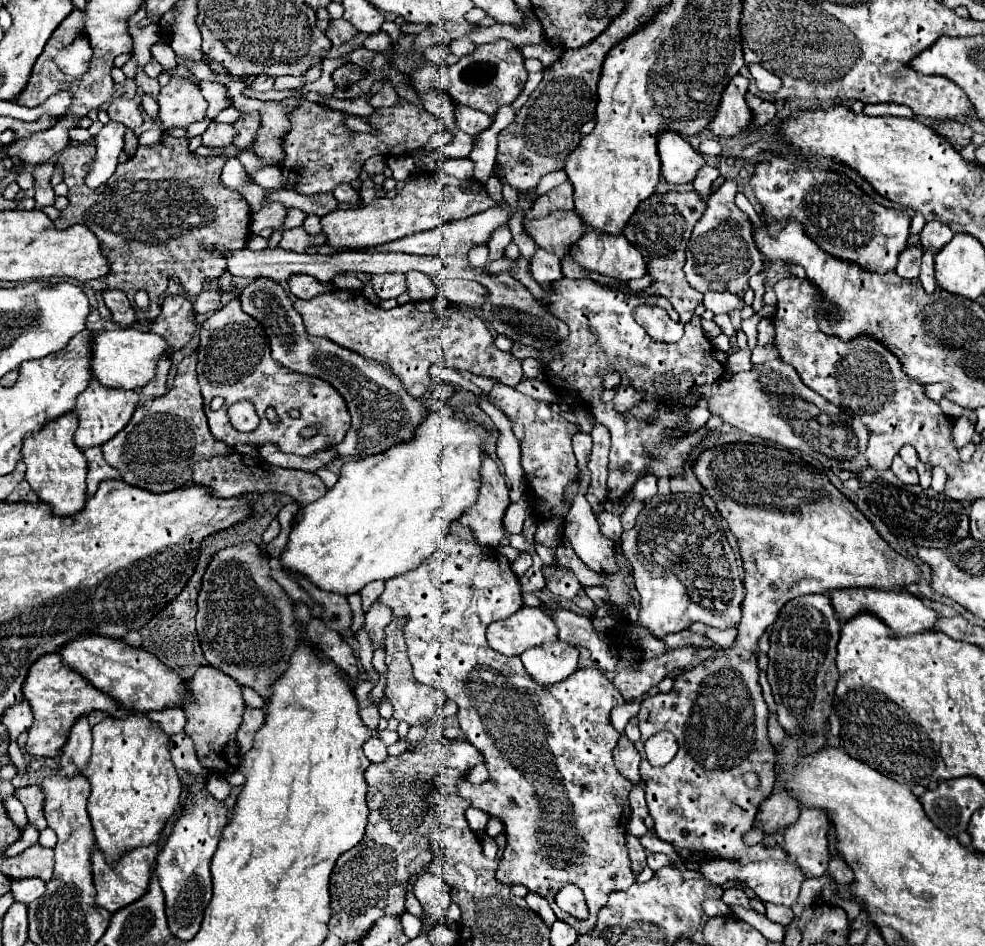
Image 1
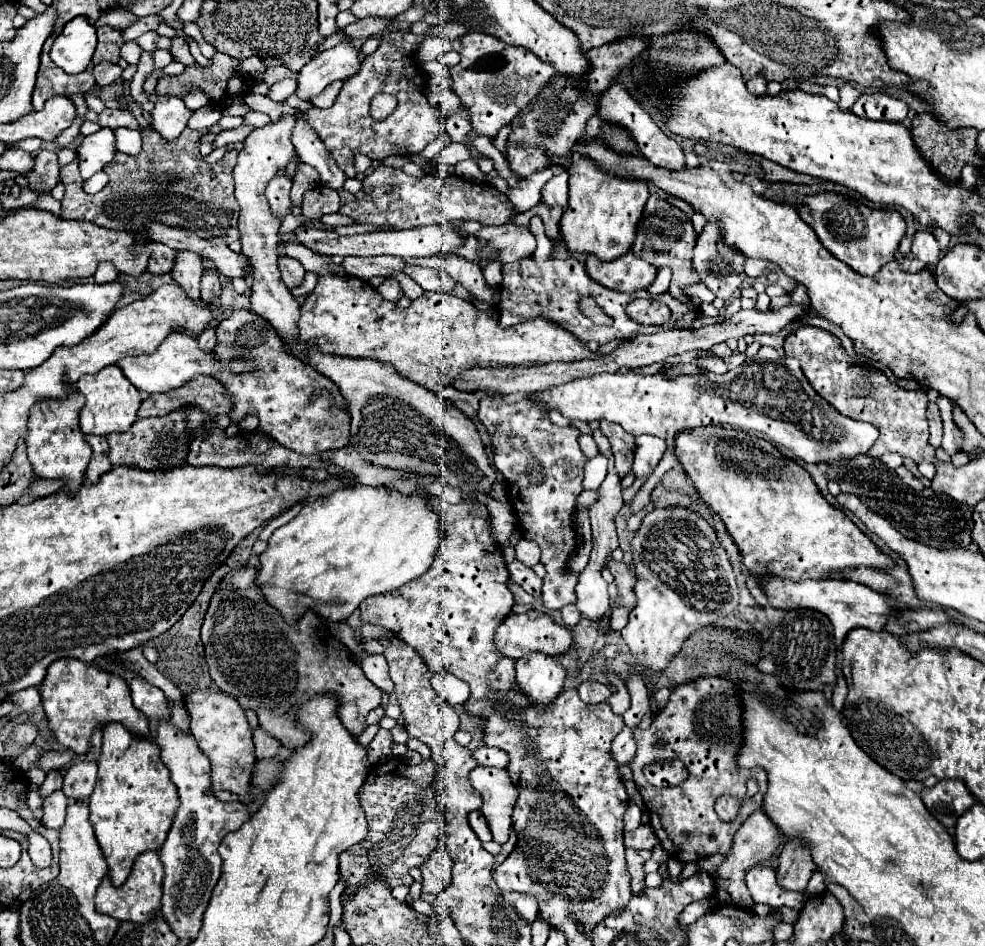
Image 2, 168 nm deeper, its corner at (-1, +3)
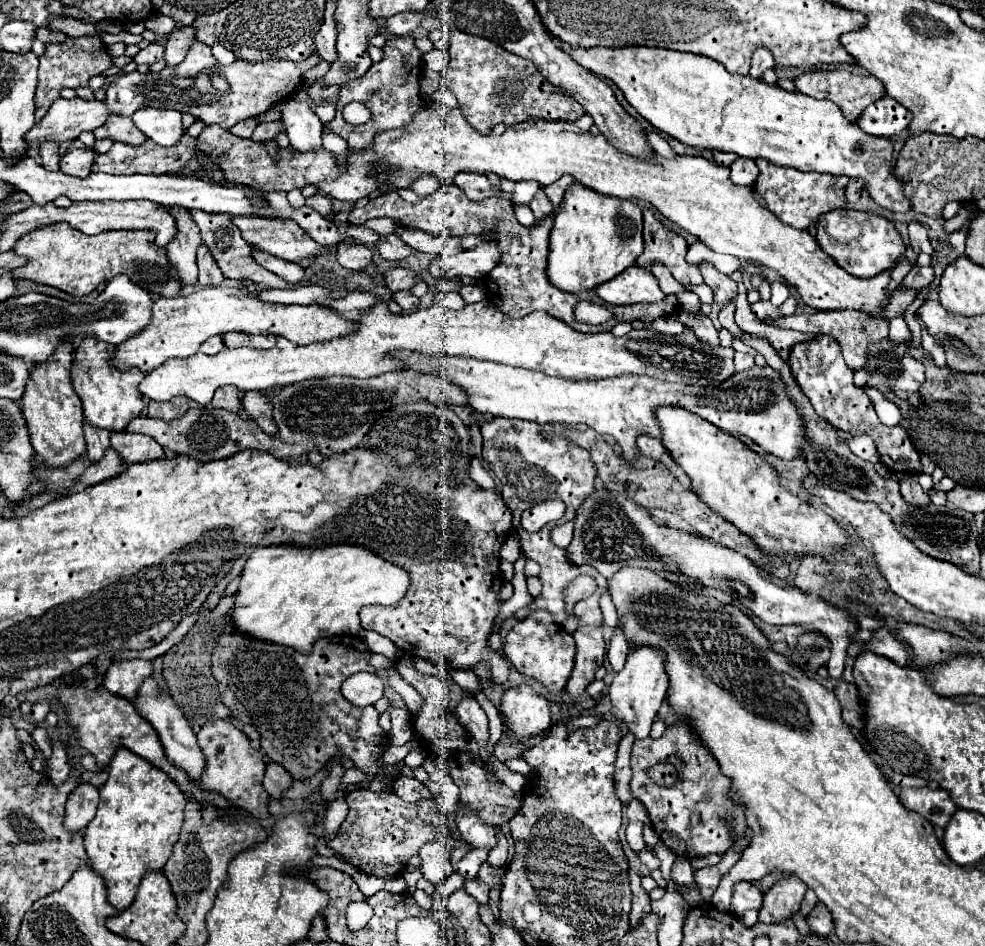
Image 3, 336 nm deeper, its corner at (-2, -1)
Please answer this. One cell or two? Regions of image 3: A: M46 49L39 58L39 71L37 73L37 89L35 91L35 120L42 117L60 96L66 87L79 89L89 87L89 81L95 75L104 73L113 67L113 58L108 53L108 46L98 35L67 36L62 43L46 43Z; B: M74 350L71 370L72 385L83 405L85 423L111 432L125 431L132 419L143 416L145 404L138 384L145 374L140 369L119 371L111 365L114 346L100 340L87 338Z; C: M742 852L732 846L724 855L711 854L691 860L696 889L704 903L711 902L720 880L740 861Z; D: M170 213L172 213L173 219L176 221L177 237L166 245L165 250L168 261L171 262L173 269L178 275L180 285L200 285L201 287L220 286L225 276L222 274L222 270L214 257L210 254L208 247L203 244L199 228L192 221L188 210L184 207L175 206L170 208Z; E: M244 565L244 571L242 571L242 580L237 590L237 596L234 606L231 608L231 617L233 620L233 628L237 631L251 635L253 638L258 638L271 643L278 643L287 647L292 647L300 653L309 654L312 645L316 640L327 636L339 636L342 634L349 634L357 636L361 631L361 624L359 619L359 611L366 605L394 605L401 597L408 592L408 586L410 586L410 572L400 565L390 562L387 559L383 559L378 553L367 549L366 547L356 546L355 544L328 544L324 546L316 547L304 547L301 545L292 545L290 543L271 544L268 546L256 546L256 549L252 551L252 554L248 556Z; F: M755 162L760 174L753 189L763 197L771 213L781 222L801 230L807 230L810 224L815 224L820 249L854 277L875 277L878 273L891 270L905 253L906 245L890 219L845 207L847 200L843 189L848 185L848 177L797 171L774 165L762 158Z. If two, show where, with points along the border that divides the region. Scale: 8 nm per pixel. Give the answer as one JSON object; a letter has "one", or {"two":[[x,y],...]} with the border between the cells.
{"A":"one","B":"one","C":{"two":[[721,855],[718,862],[703,866],[695,871]]},"D":{"two":[[202,244],[197,248],[195,258],[198,270],[197,281],[199,284]]},"E":"one","F":{"two":[[845,207],[827,210],[815,223]]}}

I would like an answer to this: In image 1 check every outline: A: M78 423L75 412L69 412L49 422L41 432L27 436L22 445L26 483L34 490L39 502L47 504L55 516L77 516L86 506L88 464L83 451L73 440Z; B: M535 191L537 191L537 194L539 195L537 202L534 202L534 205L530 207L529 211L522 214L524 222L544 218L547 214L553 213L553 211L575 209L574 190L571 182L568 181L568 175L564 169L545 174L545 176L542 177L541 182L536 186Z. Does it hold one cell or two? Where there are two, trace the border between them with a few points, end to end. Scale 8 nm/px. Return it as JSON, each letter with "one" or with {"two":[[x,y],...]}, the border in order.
{"A":"one","B":{"two":[[567,181],[553,187],[539,195]]}}

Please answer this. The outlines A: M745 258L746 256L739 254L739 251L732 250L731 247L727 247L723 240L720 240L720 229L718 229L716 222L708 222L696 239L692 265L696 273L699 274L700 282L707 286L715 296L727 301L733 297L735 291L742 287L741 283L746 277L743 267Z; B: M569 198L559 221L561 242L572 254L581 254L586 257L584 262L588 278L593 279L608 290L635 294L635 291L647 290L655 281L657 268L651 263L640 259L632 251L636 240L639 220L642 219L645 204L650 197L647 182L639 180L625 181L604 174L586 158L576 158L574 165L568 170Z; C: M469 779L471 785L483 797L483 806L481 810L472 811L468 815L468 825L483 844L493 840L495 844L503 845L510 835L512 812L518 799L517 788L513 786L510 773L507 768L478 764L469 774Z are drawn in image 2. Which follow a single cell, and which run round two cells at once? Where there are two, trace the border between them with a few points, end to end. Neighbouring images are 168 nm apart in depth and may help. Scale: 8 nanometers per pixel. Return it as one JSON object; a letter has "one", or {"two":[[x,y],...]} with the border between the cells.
{"A":"one","B":{"two":[[631,250],[610,261],[600,261],[591,255],[585,256]]},"C":{"two":[[480,810],[488,824],[492,839]]}}

